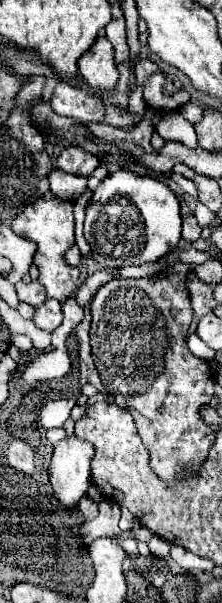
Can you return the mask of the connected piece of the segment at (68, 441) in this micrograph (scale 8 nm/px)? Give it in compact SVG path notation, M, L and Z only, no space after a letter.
M75 434L65 436L53 450L49 464L49 480L57 500L65 506L75 506L85 496L89 484L89 468L93 460L93 444L77 438Z

